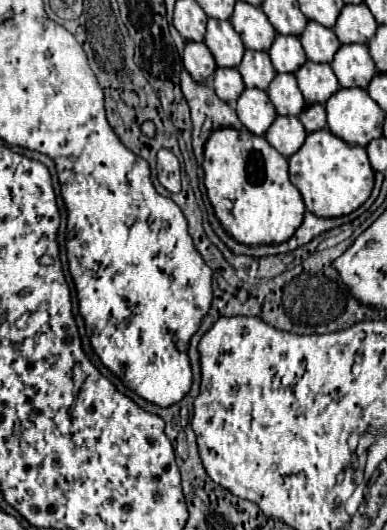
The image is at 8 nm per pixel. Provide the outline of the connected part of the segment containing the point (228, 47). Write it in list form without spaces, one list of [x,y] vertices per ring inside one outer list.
[[[208,20],[204,44],[222,68],[238,68],[238,62],[242,62],[242,54],[246,50],[228,20]]]

